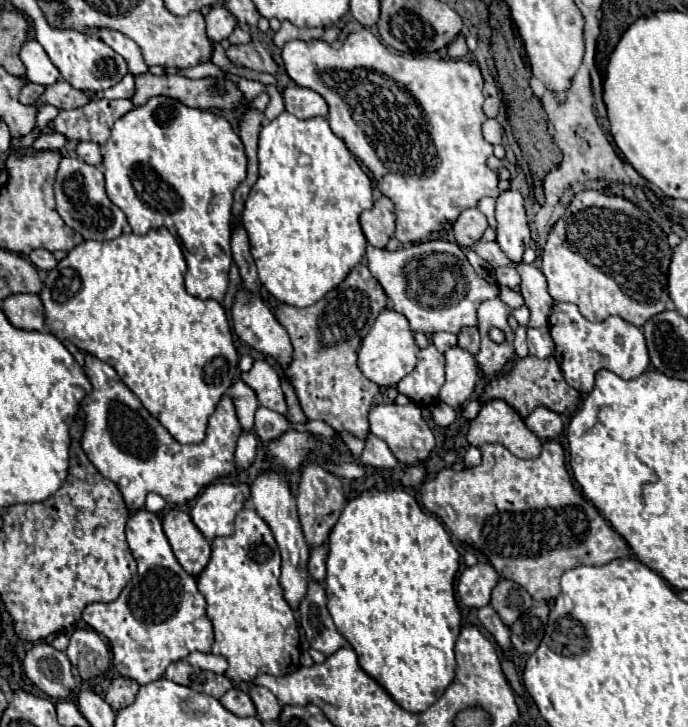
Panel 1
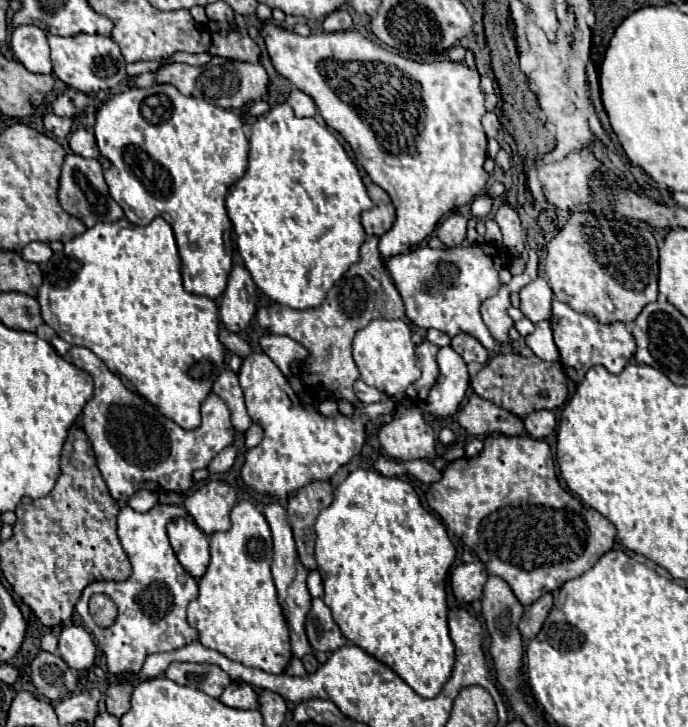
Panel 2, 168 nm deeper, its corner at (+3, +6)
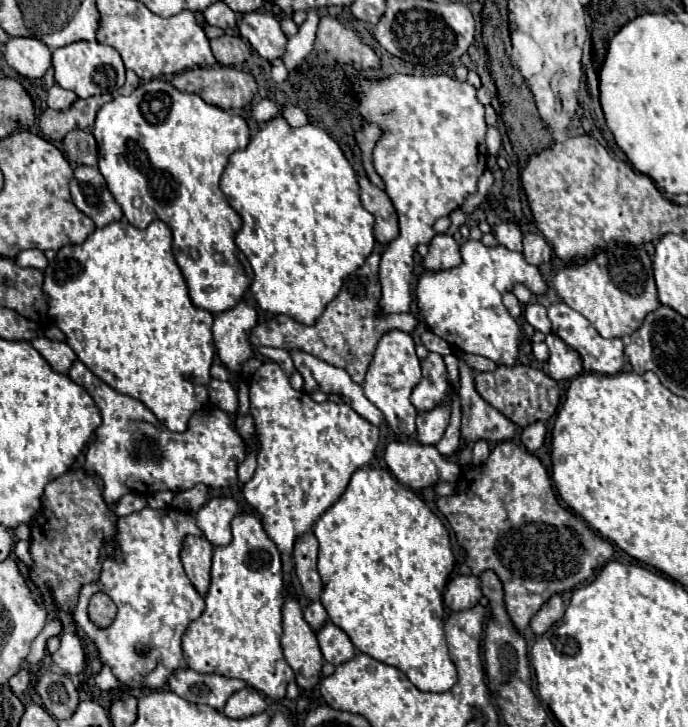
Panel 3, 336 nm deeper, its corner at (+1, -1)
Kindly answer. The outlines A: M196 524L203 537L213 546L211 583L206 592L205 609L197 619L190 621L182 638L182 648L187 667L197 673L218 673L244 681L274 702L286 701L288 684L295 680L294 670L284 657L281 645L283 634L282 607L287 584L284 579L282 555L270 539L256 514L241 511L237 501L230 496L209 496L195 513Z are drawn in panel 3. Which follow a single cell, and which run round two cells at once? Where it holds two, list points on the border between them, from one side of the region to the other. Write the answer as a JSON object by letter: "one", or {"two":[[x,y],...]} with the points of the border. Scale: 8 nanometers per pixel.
{"A":{"two":[[240,510],[230,521],[232,538],[226,544],[213,546]]}}

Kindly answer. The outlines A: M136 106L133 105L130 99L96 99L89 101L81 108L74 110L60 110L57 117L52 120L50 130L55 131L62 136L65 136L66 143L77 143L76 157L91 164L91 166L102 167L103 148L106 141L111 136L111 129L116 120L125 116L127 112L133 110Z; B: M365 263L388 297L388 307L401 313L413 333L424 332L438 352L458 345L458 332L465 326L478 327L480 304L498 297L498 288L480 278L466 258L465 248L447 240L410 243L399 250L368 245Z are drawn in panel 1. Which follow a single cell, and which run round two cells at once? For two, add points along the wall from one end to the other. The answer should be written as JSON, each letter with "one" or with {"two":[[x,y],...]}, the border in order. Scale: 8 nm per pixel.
{"A":{"two":[[77,143],[79,141],[94,141],[102,148]]},"B":{"two":[[429,334],[434,331],[444,330],[453,331],[457,335]]}}

